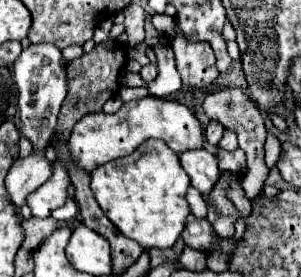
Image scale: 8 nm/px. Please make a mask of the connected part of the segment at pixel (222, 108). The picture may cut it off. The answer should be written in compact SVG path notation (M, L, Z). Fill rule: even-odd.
M232 86L232 88L224 88L224 90L218 90L214 94L210 94L206 98L206 104L204 104L204 112L210 120L218 120L222 122L228 130L234 130L236 136L238 136L238 144L240 148L246 152L246 160L248 160L248 170L242 178L242 188L246 192L248 198L252 196L258 196L262 194L262 186L264 186L264 180L268 176L268 166L264 164L264 142L266 142L266 126L264 126L264 116L262 112L254 106L254 102L244 94L242 88L238 86Z

